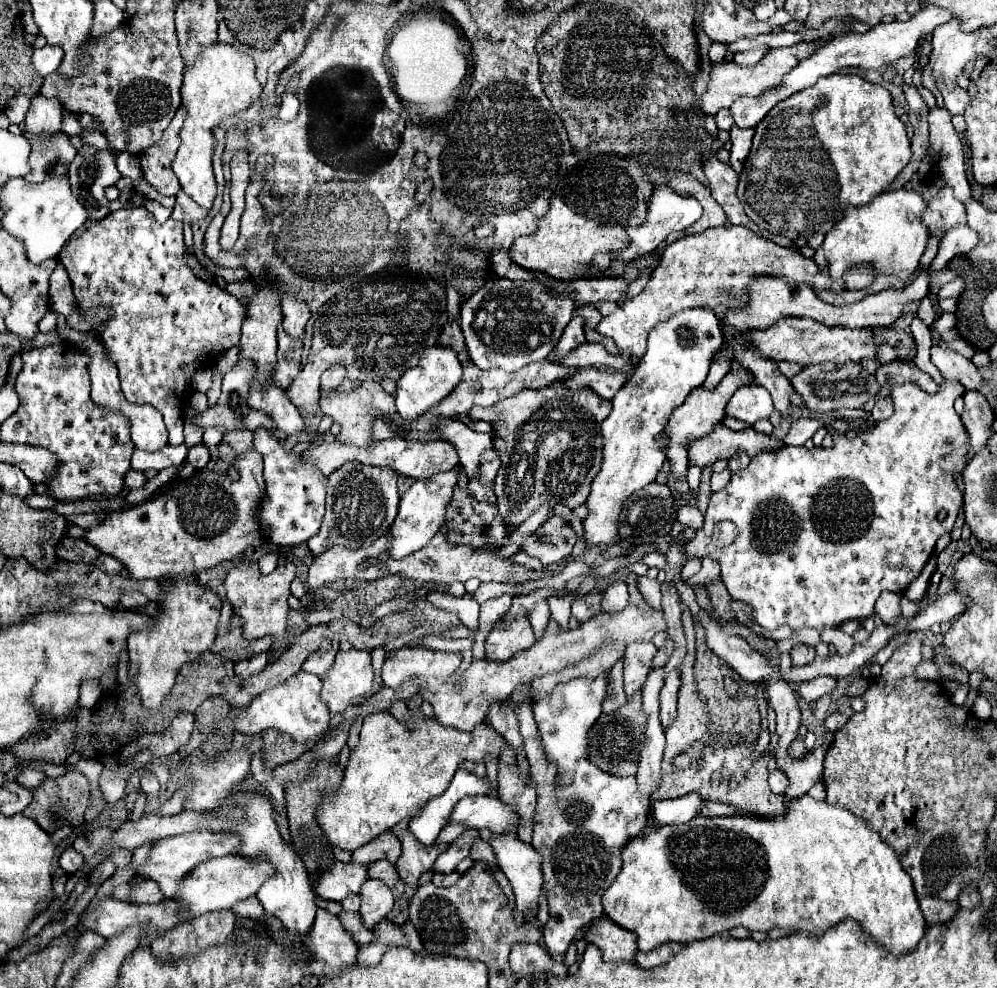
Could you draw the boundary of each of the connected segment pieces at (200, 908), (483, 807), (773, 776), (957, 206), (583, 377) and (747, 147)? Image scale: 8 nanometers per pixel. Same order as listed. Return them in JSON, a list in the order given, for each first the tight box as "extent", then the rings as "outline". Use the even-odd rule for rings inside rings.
[{"extent":[175,855,273,921],"outline":[[[227,855],[227,857],[217,857],[211,861],[203,861],[203,865],[197,865],[179,885],[175,901],[181,901],[181,917],[191,921],[203,913],[209,911],[223,911],[231,909],[235,903],[257,895],[259,887],[271,877],[273,867],[271,863],[255,863],[251,859],[239,857],[239,855]]]},{"extent":[451,797,521,833],"outline":[[[463,797],[455,805],[451,821],[465,823],[475,829],[489,829],[491,833],[517,833],[521,825],[521,817],[515,813],[515,809],[497,797]]]},{"extent":[769,769,787,793],"outline":[[[775,769],[775,771],[769,771],[769,787],[771,787],[771,791],[773,793],[785,793],[785,789],[787,789],[787,777],[779,771],[779,769]]]},{"extent":[923,193,965,233],"outline":[[[939,193],[939,197],[927,203],[923,211],[923,223],[931,233],[941,233],[957,223],[965,223],[965,205],[959,203],[951,193]]]},{"extent":[565,367,627,399],"outline":[[[587,367],[587,369],[579,369],[579,377],[575,377],[575,381],[565,381],[565,383],[571,389],[589,387],[597,391],[597,395],[601,395],[603,399],[613,399],[613,395],[623,387],[625,381],[627,381],[627,373],[623,371],[601,371],[595,367]]]},{"extent":[729,125,753,173],"outline":[[[733,125],[733,129],[729,131],[731,135],[731,167],[735,169],[735,173],[743,171],[743,163],[751,151],[751,139],[753,139],[753,129],[739,129],[737,125]]]}]

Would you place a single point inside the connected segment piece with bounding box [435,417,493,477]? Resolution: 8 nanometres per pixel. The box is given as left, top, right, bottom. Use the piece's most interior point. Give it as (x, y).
(469, 445)

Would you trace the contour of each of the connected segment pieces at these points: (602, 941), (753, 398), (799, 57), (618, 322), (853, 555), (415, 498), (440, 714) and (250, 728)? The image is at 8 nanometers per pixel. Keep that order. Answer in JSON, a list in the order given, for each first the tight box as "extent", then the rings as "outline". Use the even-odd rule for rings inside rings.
[{"extent":[583,917,635,961],"outline":[[[601,917],[595,923],[591,923],[583,933],[585,943],[591,943],[601,949],[603,961],[633,961],[635,955],[635,935],[619,925],[615,925],[611,919]]]},{"extent":[725,385,773,425],"outline":[[[749,385],[747,389],[739,389],[739,393],[731,397],[731,401],[725,407],[725,417],[733,417],[753,425],[755,421],[769,417],[771,411],[773,403],[769,391],[759,385]]]},{"extent":[699,41,823,115],"outline":[[[813,41],[813,43],[797,43],[793,47],[785,47],[785,49],[771,49],[757,65],[753,67],[741,67],[733,61],[721,61],[721,63],[711,63],[711,79],[707,83],[707,91],[703,93],[703,105],[699,107],[699,111],[703,115],[715,115],[719,109],[729,107],[733,101],[737,101],[743,95],[751,95],[757,97],[761,93],[765,93],[767,89],[773,89],[781,83],[783,75],[789,73],[797,63],[801,63],[803,59],[807,59],[817,47],[821,47],[823,41]]]},{"extent":[595,225,819,357],"outline":[[[733,225],[713,227],[699,235],[687,235],[667,247],[647,287],[637,297],[621,303],[611,315],[603,317],[595,331],[605,337],[611,337],[621,351],[633,357],[643,357],[647,349],[647,333],[659,321],[665,321],[677,311],[691,307],[713,309],[721,303],[727,305],[731,295],[749,301],[745,287],[755,275],[775,275],[815,285],[817,273],[819,265],[815,265],[813,259],[803,257],[795,249],[775,245],[773,241],[755,235],[751,229]]]},{"extent":[687,379,967,631],"outline":[[[943,379],[943,383],[939,385],[939,393],[933,393],[933,395],[925,393],[923,389],[919,389],[911,383],[895,385],[891,389],[895,413],[889,419],[879,421],[873,429],[857,435],[855,439],[847,439],[845,433],[833,431],[833,447],[831,449],[823,449],[823,447],[805,449],[805,447],[783,445],[781,449],[763,451],[763,453],[755,455],[745,469],[739,469],[739,473],[733,473],[731,483],[725,489],[711,495],[711,501],[709,501],[707,513],[705,513],[705,523],[697,531],[695,539],[687,543],[687,559],[705,557],[705,555],[717,559],[721,565],[721,579],[723,579],[729,595],[735,601],[747,603],[753,611],[755,623],[769,631],[777,629],[779,625],[789,625],[793,631],[797,631],[801,627],[811,627],[811,629],[821,631],[823,627],[839,627],[841,623],[851,621],[851,619],[863,621],[863,619],[871,617],[875,601],[881,595],[881,591],[903,593],[909,587],[909,583],[919,577],[923,565],[927,563],[927,559],[931,557],[931,553],[935,549],[937,539],[943,533],[951,531],[951,527],[959,515],[959,507],[963,505],[963,493],[957,489],[955,481],[951,481],[951,477],[947,477],[947,473],[943,473],[943,469],[939,469],[939,475],[935,475],[933,463],[937,457],[941,459],[941,457],[949,455],[953,449],[965,449],[965,445],[967,445],[967,433],[963,433],[963,423],[953,409],[953,401],[957,397],[961,397],[963,393],[965,393],[965,387],[955,379]],[[943,509],[947,511],[947,517],[943,521],[937,521],[937,515]]]},{"extent":[387,469,457,559],"outline":[[[451,469],[451,471],[445,471],[445,473],[431,475],[429,479],[413,481],[413,485],[401,495],[399,513],[393,521],[393,527],[389,531],[389,541],[387,541],[387,553],[393,559],[403,559],[403,557],[419,551],[421,547],[425,547],[433,539],[433,535],[443,525],[445,505],[451,499],[455,485],[457,485],[457,471]]]},{"extent":[383,605,667,731],"outline":[[[628,605],[623,613],[609,615],[601,613],[601,617],[583,623],[573,631],[559,631],[545,635],[537,641],[531,649],[517,653],[507,663],[493,663],[481,661],[469,665],[465,671],[457,673],[457,655],[455,653],[441,653],[441,651],[427,651],[427,649],[409,649],[403,647],[399,651],[387,653],[383,665],[383,683],[389,687],[399,687],[409,679],[419,681],[419,693],[423,701],[431,703],[435,709],[435,719],[459,731],[473,731],[479,723],[485,721],[487,709],[495,701],[505,701],[517,685],[527,685],[529,679],[559,671],[581,659],[593,655],[605,639],[613,639],[617,643],[629,644],[633,642],[651,641],[652,637],[660,631],[667,631],[664,614],[655,609],[644,610],[637,606]]]},{"extent":[237,671,329,743],"outline":[[[299,671],[287,683],[257,695],[249,703],[249,707],[237,717],[237,727],[247,735],[259,735],[265,729],[277,729],[281,733],[289,733],[297,743],[317,739],[329,729],[329,709],[319,699],[319,691],[321,691],[319,677]]]}]

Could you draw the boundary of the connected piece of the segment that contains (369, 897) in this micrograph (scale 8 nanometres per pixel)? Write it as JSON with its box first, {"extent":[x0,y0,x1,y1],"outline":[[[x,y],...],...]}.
{"extent":[359,879,393,929],"outline":[[[367,879],[361,887],[361,909],[359,915],[367,929],[373,929],[391,909],[393,909],[393,893],[379,879]]]}

